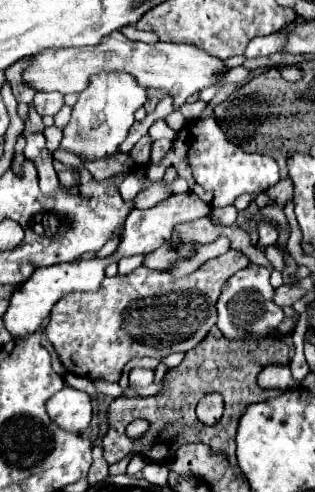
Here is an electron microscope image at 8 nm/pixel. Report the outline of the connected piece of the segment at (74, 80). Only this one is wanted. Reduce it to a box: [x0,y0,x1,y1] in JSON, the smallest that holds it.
[24,31,224,107]

